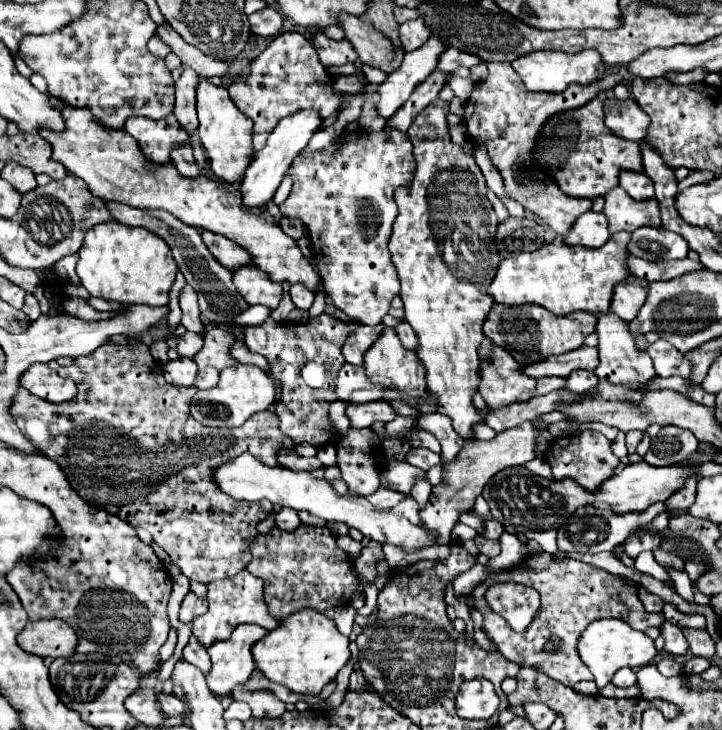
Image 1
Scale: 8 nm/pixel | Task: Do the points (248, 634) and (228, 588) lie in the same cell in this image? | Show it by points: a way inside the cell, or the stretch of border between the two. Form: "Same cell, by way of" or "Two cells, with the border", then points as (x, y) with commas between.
Two cells, with the border (208, 650), (214, 644), (229, 639), (233, 631), (242, 624), (255, 624), (263, 627), (263, 629), (268, 629), (270, 632)

